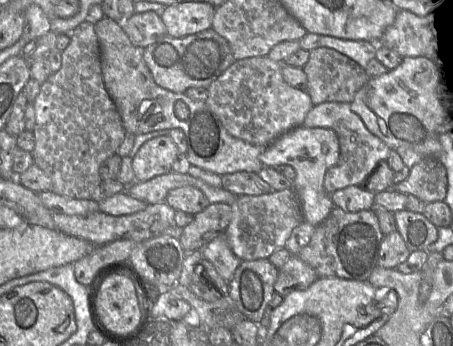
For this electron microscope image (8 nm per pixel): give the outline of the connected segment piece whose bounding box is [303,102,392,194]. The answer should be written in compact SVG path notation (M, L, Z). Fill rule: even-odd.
M323 102L314 105L307 113L303 126L329 128L338 135L339 160L336 165L326 171L324 176L324 188L329 194L351 185L362 185L363 180L372 172L377 163L388 159L392 150L386 142L366 127L363 120L352 111L350 103Z

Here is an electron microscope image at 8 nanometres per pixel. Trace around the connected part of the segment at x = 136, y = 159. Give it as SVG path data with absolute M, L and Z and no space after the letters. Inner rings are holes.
M169 135L144 142L132 159L136 182L145 182L171 172L178 154L177 146Z

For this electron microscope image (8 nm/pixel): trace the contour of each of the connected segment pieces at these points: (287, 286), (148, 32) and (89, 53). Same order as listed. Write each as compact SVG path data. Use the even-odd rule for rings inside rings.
M291 255L287 262L278 269L274 283L276 293L285 297L296 290L304 290L318 279L315 270L297 255Z
M147 11L143 13L133 13L124 21L118 22L133 45L145 48L155 43L159 38L167 35L167 29L160 15L155 11Z
M85 20L67 34L70 42L61 52L61 67L41 84L40 92L34 100L35 125L32 133L35 146L32 156L34 164L51 179L52 192L75 199L96 199L102 183L100 167L109 157L117 153L126 131L116 105L104 85L100 44L95 32L95 24Z

